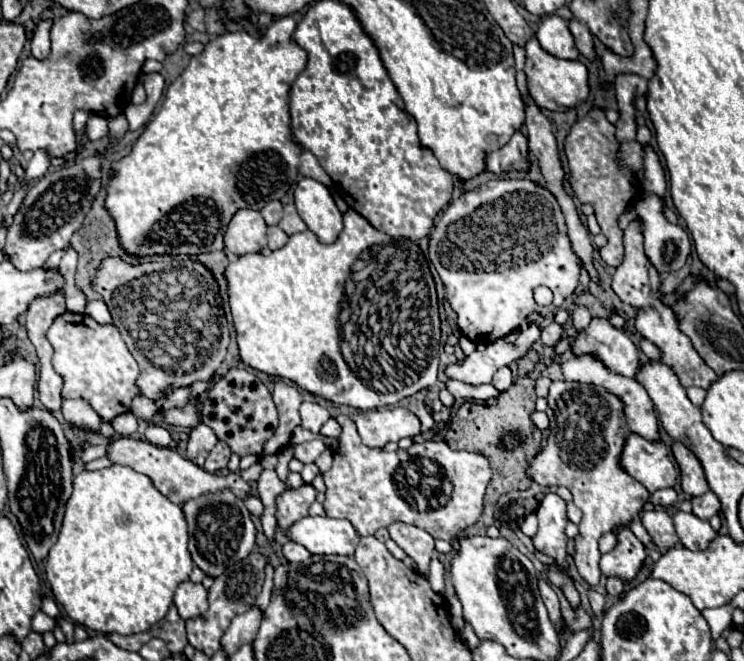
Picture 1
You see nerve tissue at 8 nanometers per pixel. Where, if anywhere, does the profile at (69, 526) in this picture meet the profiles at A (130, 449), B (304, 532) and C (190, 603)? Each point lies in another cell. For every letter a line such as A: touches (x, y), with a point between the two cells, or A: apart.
A: touches (150, 480)
B: apart
C: touches (176, 589)

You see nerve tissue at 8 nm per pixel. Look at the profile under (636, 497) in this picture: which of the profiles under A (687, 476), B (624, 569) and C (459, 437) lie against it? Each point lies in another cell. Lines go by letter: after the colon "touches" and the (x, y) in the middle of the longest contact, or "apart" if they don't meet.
A: apart
B: touches (599, 565)
C: touches (528, 467)

